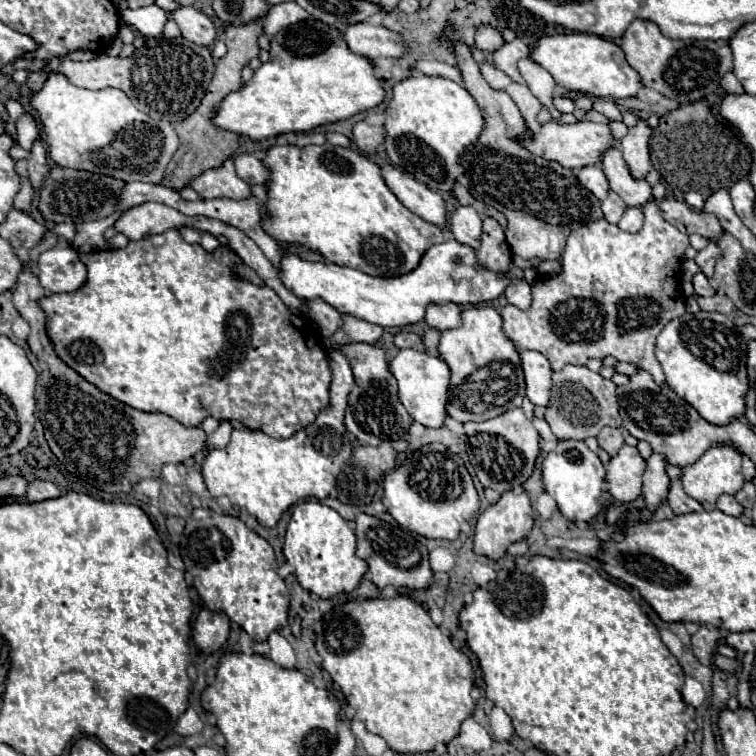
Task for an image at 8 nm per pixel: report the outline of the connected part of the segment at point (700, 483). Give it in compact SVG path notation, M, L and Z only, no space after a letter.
M717 444L713 448L709 448L695 464L689 464L683 468L683 486L685 486L685 492L699 500L705 508L715 508L715 502L721 494L737 494L743 484L745 484L745 478L741 474L741 454L733 448L733 446L727 446L727 444Z

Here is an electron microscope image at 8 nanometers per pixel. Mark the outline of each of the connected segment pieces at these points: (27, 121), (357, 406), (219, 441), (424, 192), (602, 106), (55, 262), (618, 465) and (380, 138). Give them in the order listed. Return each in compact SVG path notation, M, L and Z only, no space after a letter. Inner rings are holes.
M23 112L23 114L19 116L19 120L17 120L15 126L17 126L17 142L19 142L23 148L29 150L29 148L33 146L33 142L39 140L39 134L41 134L35 116Z
M335 344L333 350L341 350L347 356L351 370L353 370L353 376L355 376L355 388L349 394L349 406L345 412L347 430L363 446L379 446L381 442L407 438L407 432L409 432L413 418L409 416L405 406L399 402L397 380L389 372L387 352L375 344L345 344L345 346Z
M222 421L219 424L219 428L209 436L209 450L215 450L215 448L225 448L229 444L231 433L233 428L229 421Z
M387 164L383 166L383 178L389 184L391 192L417 216L421 216L423 220L439 226L441 230L445 230L447 226L447 208L443 198L429 190L425 184L417 182L411 174L399 172L395 166Z
M599 100L599 102L593 102L593 108L601 114L605 114L607 118L613 118L613 120L621 120L621 112L617 108L615 102L611 100Z
M57 246L39 258L39 282L51 292L75 292L87 280L87 268L73 248Z
M623 446L621 452L613 456L605 468L607 468L609 492L613 498L631 502L641 496L643 490L641 478L645 472L645 460L641 458L635 446Z
M357 122L353 128L353 142L365 154L375 154L377 146L385 142L385 128L383 126L369 126L367 122Z

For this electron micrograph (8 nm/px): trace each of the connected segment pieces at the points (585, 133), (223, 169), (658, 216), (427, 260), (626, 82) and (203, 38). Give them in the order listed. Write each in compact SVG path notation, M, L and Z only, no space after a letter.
M549 122L541 126L541 132L527 132L527 140L523 142L525 148L531 152L537 152L539 156L545 156L547 160L557 160L559 164L565 164L565 168L577 170L583 166L599 164L601 156L613 148L615 140L611 136L611 128L607 124L595 124L595 122L575 122L575 124L559 124Z
M227 158L223 166L213 168L197 176L191 188L203 198L233 198L233 200L247 200L253 196L251 186L237 176L233 160Z
M657 198L645 204L645 226L641 232L623 232L619 226L607 224L607 220L589 222L569 234L561 256L561 274L557 278L539 278L533 284L533 304L529 310L519 310L511 304L499 310L505 334L519 350L541 352L553 370L561 370L567 364L585 364L589 358L615 356L619 362L641 366L659 386L665 386L665 374L655 356L655 338L667 322L685 314L685 296L677 268L681 268L687 248L689 236L663 218Z
M457 240L435 244L433 248L429 248L429 252L425 252L421 264L413 272L399 278L373 278L363 274L361 270L337 264L297 260L297 256L289 256L289 252L285 252L285 260L281 262L279 278L299 298L323 298L341 314L351 314L381 326L405 326L421 322L429 304L455 302L465 306L491 302L499 298L511 284L509 272L497 274L479 266L475 250Z
M559 34L559 36L543 36L531 50L531 58L541 64L559 86L565 86L571 92L581 92L599 98L633 98L643 88L641 76L633 70L623 50L601 36L595 34Z
M183 6L175 12L171 12L171 18L179 24L183 38L199 44L199 46L211 46L217 38L215 24L211 18L207 18L203 12L197 12L191 6Z

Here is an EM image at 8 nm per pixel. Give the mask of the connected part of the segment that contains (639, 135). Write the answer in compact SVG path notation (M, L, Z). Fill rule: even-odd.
M639 120L633 128L629 128L627 136L619 142L619 150L625 156L625 162L629 164L629 170L637 178L645 178L647 172L651 170L651 160L649 160L649 136L651 128L647 126L645 120Z

